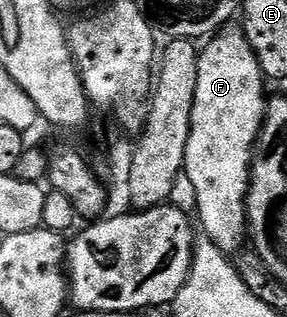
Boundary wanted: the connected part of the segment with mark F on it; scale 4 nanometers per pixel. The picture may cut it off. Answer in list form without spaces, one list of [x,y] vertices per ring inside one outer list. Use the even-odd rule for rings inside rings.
[[[237,27],[224,28],[218,32],[209,42],[206,48],[203,47],[198,54],[199,70],[198,84],[195,85],[195,103],[192,106],[191,113],[191,133],[188,135],[187,153],[185,154],[185,170],[183,174],[191,177],[191,185],[195,185],[195,193],[197,194],[197,210],[196,218],[201,218],[201,227],[205,230],[204,238],[226,253],[237,253],[242,250],[243,244],[247,239],[247,220],[245,217],[245,196],[249,193],[249,185],[251,182],[251,168],[255,158],[255,150],[257,140],[260,139],[261,127],[265,119],[265,109],[267,106],[267,94],[265,95],[265,86],[267,86],[264,75],[261,71],[261,66],[258,63],[258,58],[255,57],[254,50],[251,49],[250,43],[247,41],[244,30]]]

